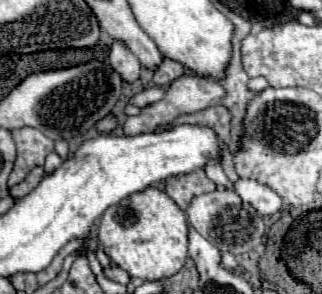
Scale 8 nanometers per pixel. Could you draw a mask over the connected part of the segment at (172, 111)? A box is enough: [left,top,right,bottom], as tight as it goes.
[124,73,224,135]

